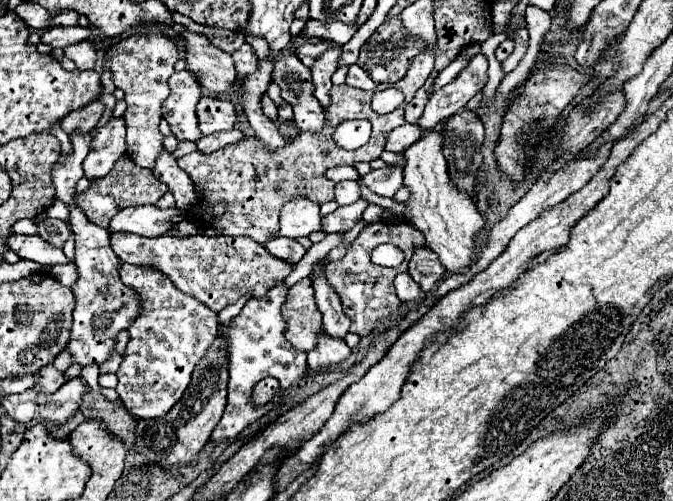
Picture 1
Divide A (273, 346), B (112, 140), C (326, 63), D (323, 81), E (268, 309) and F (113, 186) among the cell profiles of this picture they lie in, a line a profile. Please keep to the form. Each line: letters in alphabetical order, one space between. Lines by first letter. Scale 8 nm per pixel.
A E
B
C D
F

